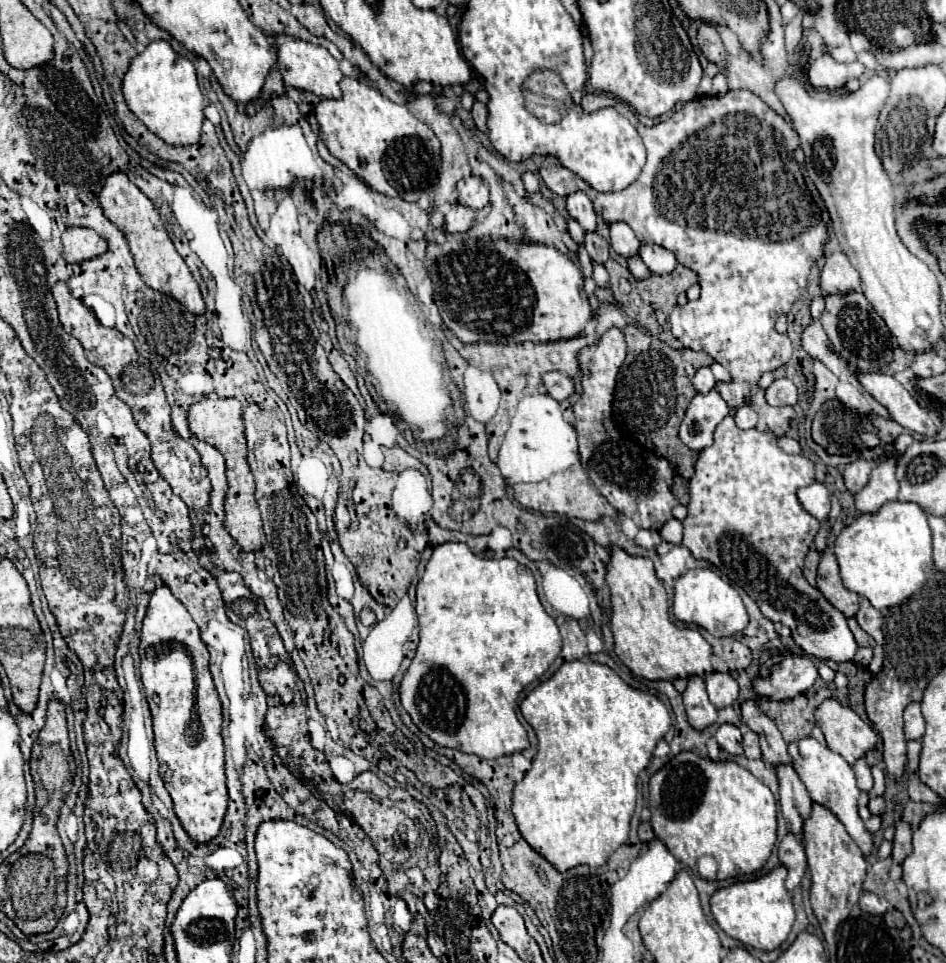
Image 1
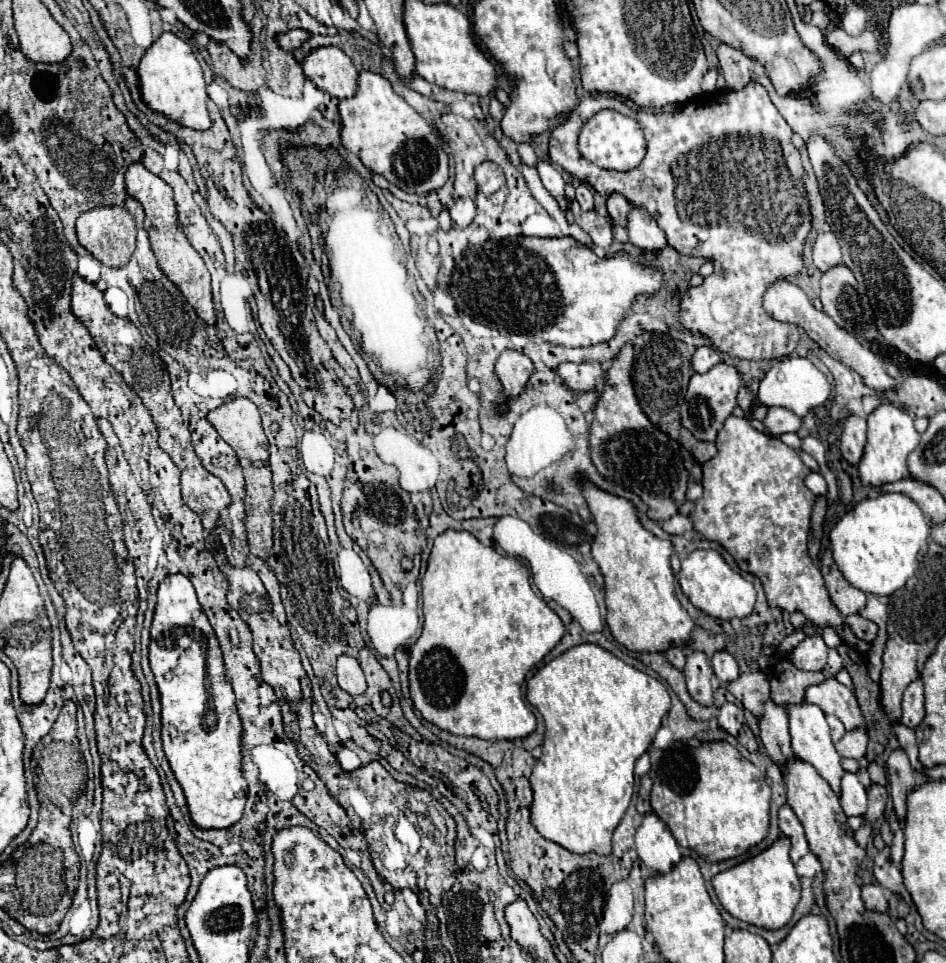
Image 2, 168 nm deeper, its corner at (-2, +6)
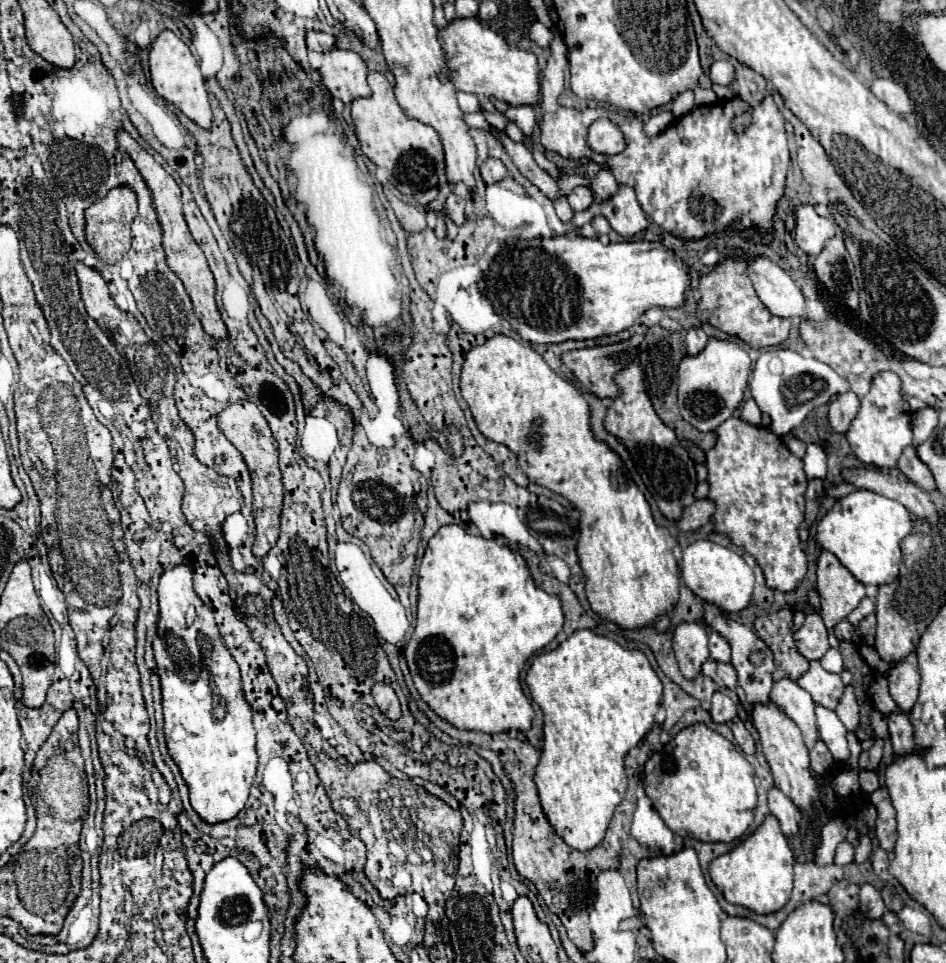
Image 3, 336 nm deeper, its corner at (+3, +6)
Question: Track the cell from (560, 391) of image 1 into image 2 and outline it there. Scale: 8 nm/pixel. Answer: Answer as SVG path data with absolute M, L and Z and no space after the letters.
M566 362L566 364L560 364L560 368L556 372L572 392L594 390L596 380L604 374L602 366L596 362L586 362L586 364L584 362L582 364Z

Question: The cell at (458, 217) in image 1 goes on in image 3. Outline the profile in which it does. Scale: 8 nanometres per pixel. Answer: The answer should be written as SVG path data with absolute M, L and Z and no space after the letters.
M449 194L447 202L445 202L445 212L447 216L455 222L455 224L463 224L465 222L465 198L459 198L457 194Z

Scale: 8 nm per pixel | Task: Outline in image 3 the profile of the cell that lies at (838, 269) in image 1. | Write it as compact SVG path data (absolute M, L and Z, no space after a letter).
M801 204L797 206L797 226L795 226L795 242L809 256L817 256L825 242L837 234L835 224L829 218L823 218L815 212L815 206Z

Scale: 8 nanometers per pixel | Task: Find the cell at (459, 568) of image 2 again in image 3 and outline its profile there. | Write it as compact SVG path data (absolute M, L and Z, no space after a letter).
M441 526L439 532L429 540L425 556L421 560L419 568L419 606L417 606L417 626L415 632L405 648L405 658L415 682L415 688L419 690L421 698L447 722L451 722L453 726L461 728L461 730L479 730L479 732L487 732L487 734L499 734L499 732L507 732L507 730L529 730L531 728L531 720L533 720L533 706L527 700L527 696L523 694L521 688L521 666L525 666L525 662L531 658L531 654L535 654L537 650L545 648L559 632L563 630L563 610L561 610L561 598L555 594L547 594L545 590L541 590L539 586L535 586L533 578L531 578L531 570L527 560L511 550L505 544L499 544L495 540L487 540L483 536L473 536L467 534L461 526Z

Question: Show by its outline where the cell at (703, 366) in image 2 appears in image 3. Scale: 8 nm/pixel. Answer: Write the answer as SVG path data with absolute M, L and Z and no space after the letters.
M691 326L687 330L687 338L685 338L685 344L687 344L687 354L697 354L705 348L707 344L707 334L703 332L701 326Z

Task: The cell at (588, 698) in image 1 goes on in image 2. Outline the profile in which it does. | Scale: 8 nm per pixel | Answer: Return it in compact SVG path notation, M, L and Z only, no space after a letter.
M580 644L550 660L528 680L526 700L542 714L546 724L542 756L530 776L534 792L530 820L534 828L572 854L612 852L612 832L634 794L634 764L648 750L662 718L670 710L670 696L664 684L624 664L596 644Z

